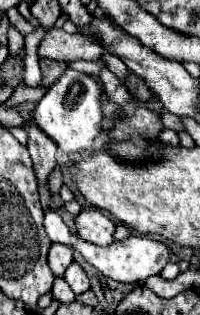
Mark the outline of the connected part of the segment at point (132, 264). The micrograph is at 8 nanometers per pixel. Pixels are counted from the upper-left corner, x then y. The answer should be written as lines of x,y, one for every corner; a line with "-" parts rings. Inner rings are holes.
48,210
44,214
44,226
46,226
46,234
52,242
60,242
60,244
66,244
70,246
72,250
80,252
82,258
92,264
102,276
106,278
112,278
116,282
144,282
148,276
156,276
162,272
162,268
166,266
168,262
168,254
170,250
162,244
162,242
156,242
152,238
144,238
144,236
128,236
126,240
122,242
112,242
110,246
96,246
96,244
88,244
86,240
78,238
78,236
72,236
68,226
62,222
60,214
56,214
54,210

